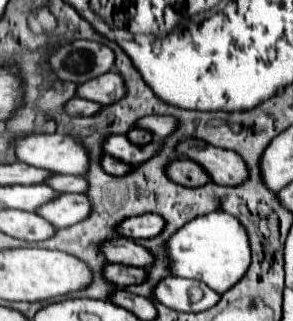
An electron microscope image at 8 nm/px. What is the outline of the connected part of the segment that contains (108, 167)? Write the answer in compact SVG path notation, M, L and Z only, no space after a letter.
M104 156L102 166L108 174L114 174L114 176L126 176L134 168L132 164L126 164L126 162L122 162L118 158L112 158L112 156Z

